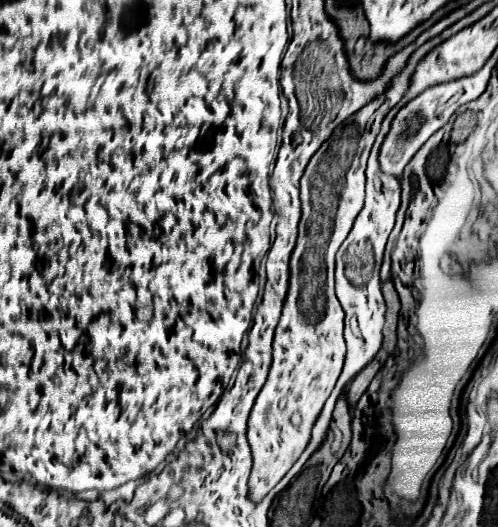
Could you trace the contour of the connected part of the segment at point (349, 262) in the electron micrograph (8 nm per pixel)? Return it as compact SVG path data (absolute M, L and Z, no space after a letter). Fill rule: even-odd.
M364 201L364 207L360 211L360 215L356 217L358 223L354 223L348 239L342 243L342 247L339 248L335 257L335 293L342 303L342 309L346 313L346 329L344 329L344 339L346 339L346 345L348 345L348 353L346 353L346 363L344 363L344 369L342 369L342 375L332 391L332 395L328 397L328 401L324 403L322 407L322 413L318 415L314 427L312 427L312 437L310 437L310 443L308 443L308 451L302 453L302 457L296 461L296 463L306 463L306 459L316 451L316 447L324 441L324 435L328 431L328 425L330 425L330 417L332 417L332 409L334 409L334 403L338 399L338 395L342 393L342 389L362 371L362 367L368 365L368 361L372 361L372 357L378 353L380 345L382 345L382 325L384 325L384 311L386 311L386 305L384 305L384 299L382 299L382 291L380 291L380 263L382 263L382 245L386 243L388 239L388 233L391 233L390 227L386 227L384 235L386 237L380 237L378 239L378 245L372 245L370 239L366 239L364 235L360 235L360 221L362 219L390 219L392 215L386 213L380 213L378 207L398 207L396 201L392 201L394 205L390 205L388 201ZM350 319L356 319L358 323L358 331L360 335L354 335L352 333L352 325L350 325Z

